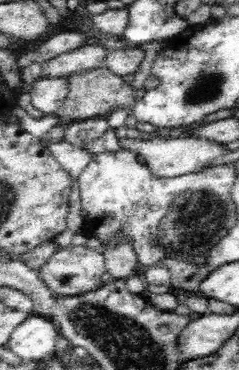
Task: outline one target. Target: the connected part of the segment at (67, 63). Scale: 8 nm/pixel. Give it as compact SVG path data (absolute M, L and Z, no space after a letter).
M86 43L72 51L57 55L42 64L43 78L60 78L103 67L109 50L97 43Z

